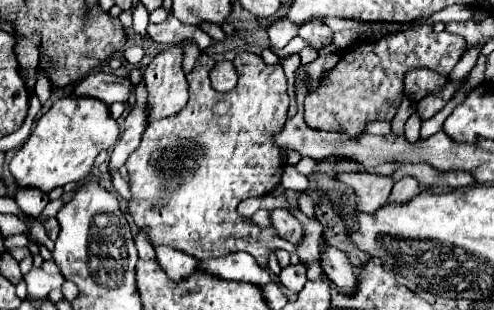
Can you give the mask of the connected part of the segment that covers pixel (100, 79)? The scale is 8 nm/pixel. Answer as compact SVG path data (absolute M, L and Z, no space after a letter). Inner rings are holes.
M97 72L97 74L89 74L85 76L81 82L77 82L73 86L73 96L85 96L85 98L97 98L101 102L105 102L107 106L113 102L125 102L127 96L131 92L131 82L129 78L119 78L115 74L105 74L105 72Z

